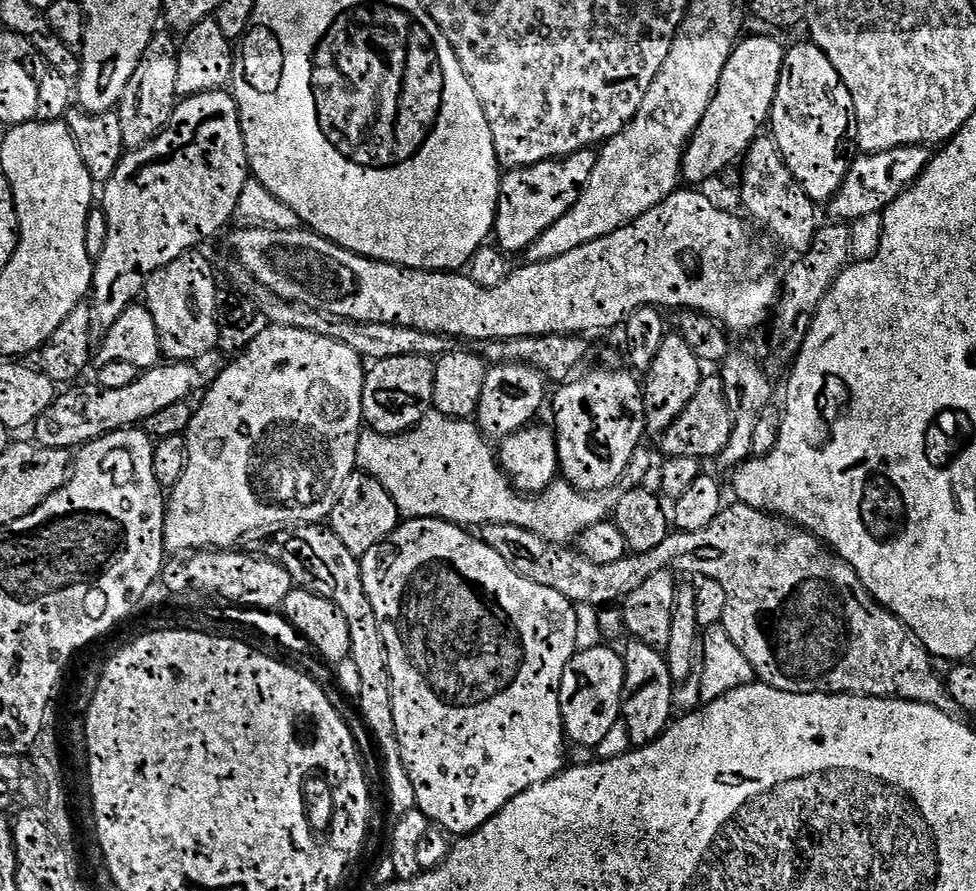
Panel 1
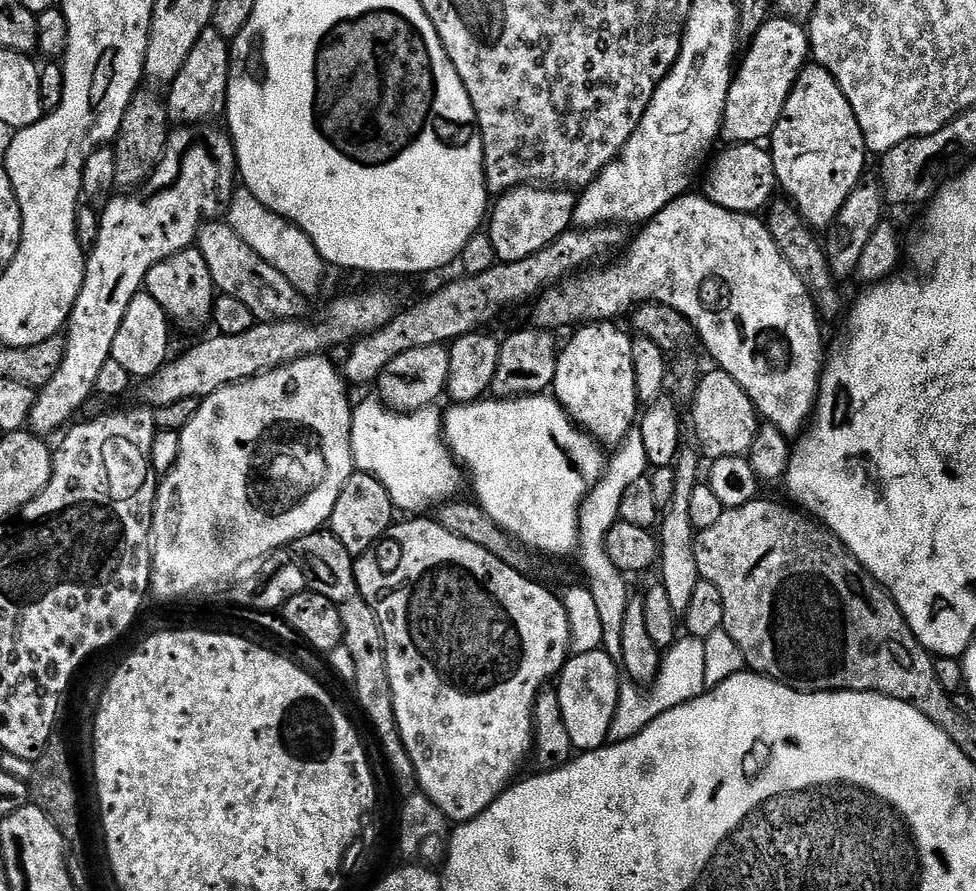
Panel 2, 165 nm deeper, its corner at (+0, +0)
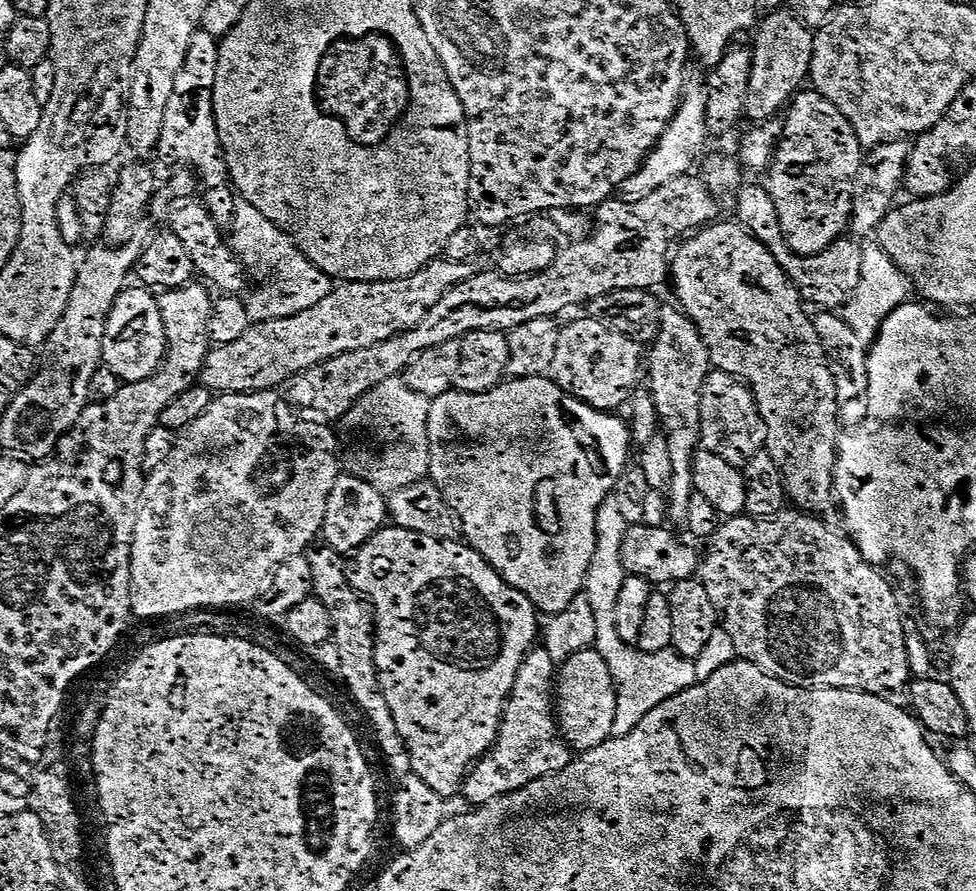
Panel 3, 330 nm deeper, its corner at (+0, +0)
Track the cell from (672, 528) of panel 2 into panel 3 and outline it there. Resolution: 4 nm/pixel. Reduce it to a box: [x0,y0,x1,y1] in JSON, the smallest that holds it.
[646,306,710,530]

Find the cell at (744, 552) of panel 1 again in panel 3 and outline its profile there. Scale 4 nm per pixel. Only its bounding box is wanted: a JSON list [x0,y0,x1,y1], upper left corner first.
[698,510,914,708]

